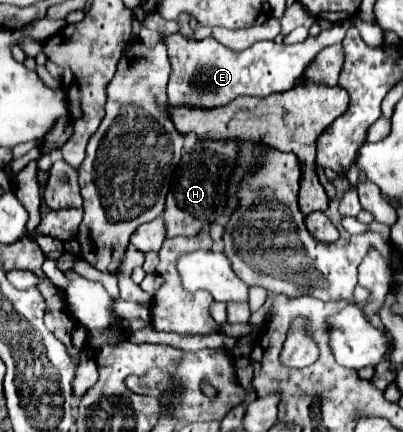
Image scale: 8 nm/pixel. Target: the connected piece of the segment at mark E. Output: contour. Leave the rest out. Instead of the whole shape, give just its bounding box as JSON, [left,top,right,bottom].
[165,21,351,107]

